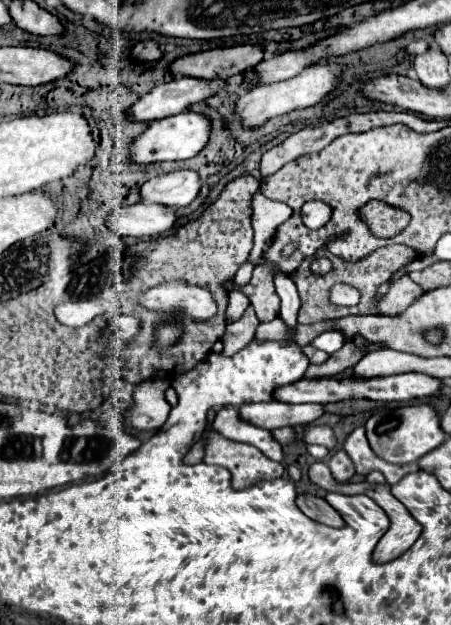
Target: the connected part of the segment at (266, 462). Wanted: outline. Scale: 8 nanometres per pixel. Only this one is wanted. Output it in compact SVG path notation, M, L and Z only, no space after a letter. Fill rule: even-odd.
M216 431L206 435L204 461L226 467L232 473L232 483L238 491L248 489L264 479L278 479L284 473L281 463L273 465L273 461L262 455L256 447L224 439Z

